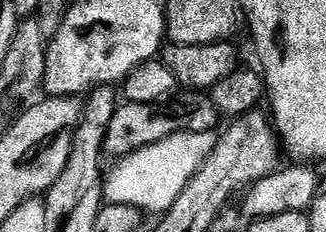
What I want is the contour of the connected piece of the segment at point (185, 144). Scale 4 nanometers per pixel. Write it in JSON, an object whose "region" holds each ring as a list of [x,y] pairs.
{"region":[[[213,133],[173,134],[156,144],[148,144],[148,148],[140,148],[131,154],[126,154],[123,158],[117,159],[113,163],[115,166],[111,170],[109,167],[108,173],[105,175],[105,201],[112,206],[116,204],[135,206],[136,209],[143,212],[149,212],[149,210],[165,212],[169,210],[170,205],[180,196],[180,192],[184,192],[184,188],[190,183],[192,176],[206,163],[206,158],[213,152],[215,143],[216,138]]]}

